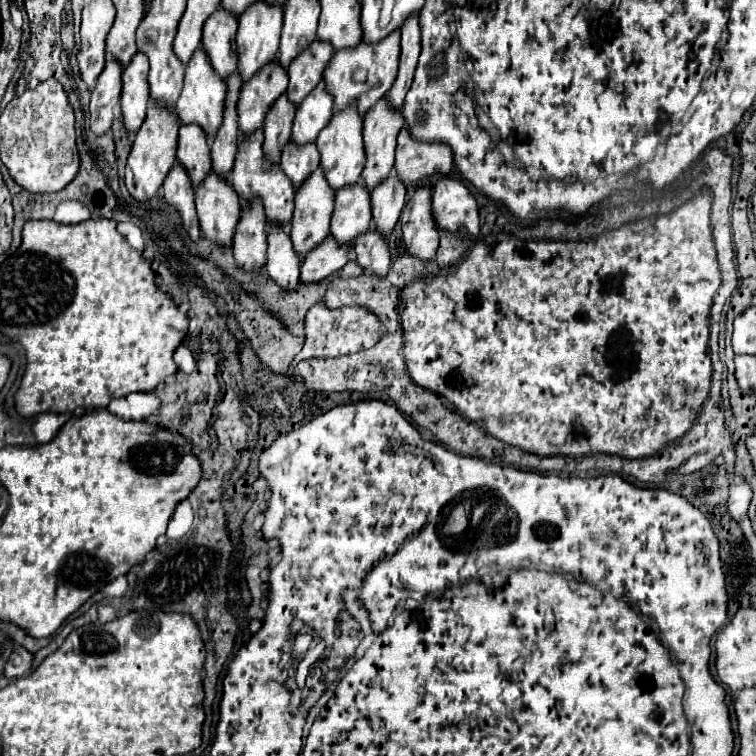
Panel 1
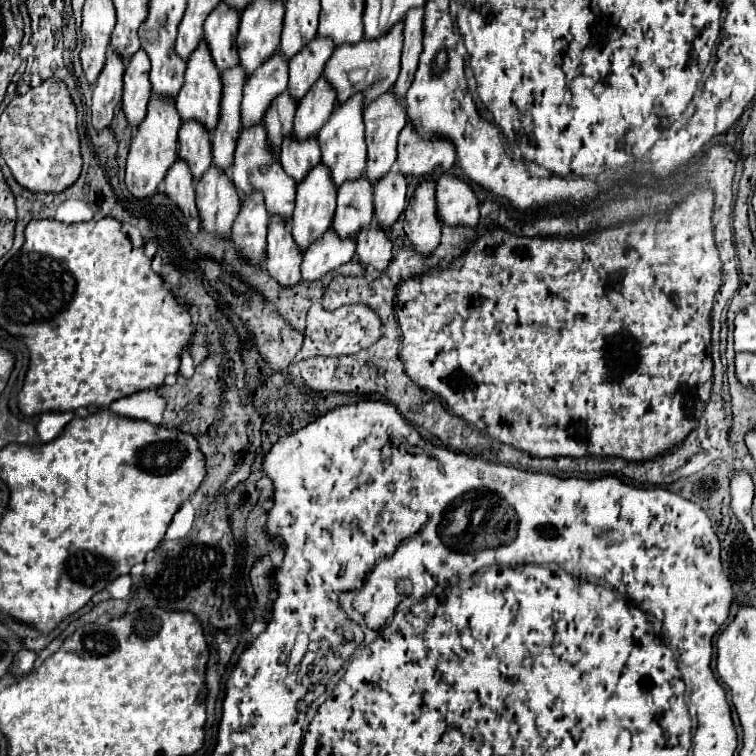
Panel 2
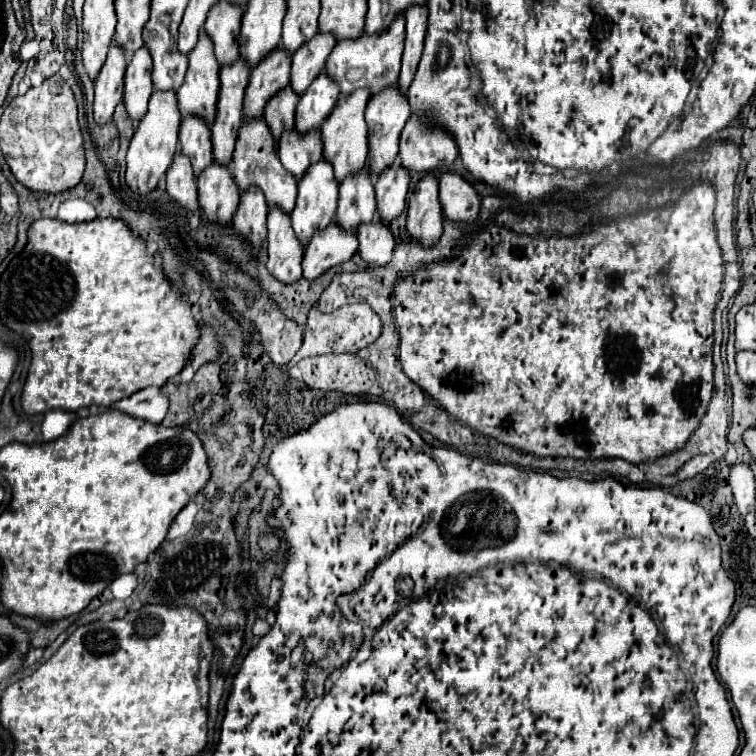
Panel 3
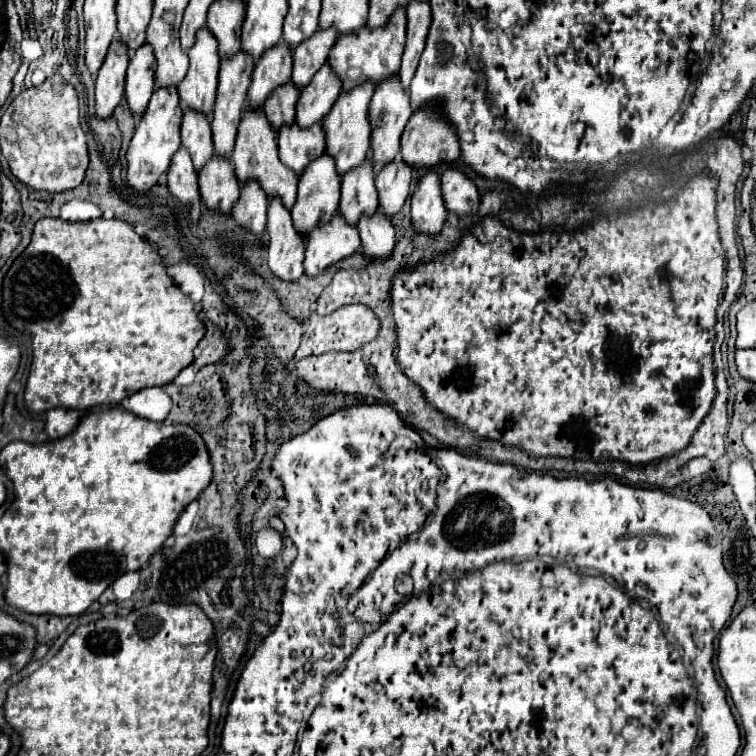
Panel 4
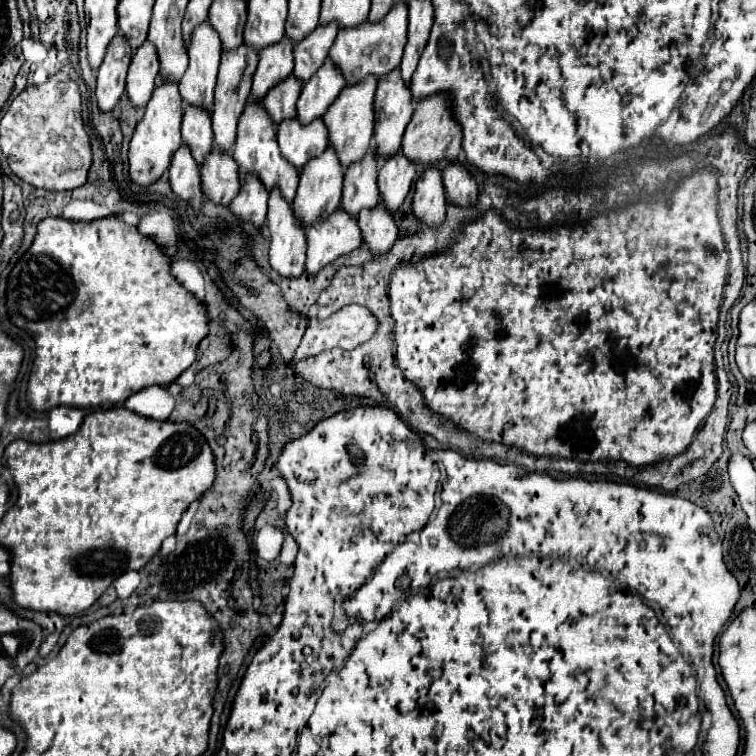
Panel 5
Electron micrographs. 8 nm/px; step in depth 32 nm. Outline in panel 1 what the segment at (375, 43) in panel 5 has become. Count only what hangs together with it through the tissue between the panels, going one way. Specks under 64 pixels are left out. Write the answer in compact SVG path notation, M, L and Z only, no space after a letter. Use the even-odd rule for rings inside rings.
M400 30L392 32L392 36L384 38L380 44L360 44L358 48L346 48L344 52L334 52L326 72L324 72L324 82L326 82L326 92L334 100L334 110L344 110L348 106L356 106L360 116L364 118L364 112L380 100L388 88L392 86L396 72L398 72L398 56L400 56ZM354 74L360 74L362 80L356 80Z

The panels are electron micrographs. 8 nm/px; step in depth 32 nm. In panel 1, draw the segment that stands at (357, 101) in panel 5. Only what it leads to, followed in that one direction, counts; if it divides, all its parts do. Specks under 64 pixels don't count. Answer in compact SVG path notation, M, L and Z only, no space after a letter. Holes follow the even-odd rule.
M346 108L344 112L334 112L328 126L316 138L316 146L320 152L320 170L324 172L328 184L334 192L340 188L352 186L360 180L360 172L364 168L364 144L362 144L362 118L356 108Z

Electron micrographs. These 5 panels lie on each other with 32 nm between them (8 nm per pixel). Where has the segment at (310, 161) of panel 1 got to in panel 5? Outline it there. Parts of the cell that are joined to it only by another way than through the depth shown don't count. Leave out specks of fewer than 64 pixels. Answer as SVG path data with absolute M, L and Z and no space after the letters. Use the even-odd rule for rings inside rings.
M296 118L286 120L278 124L278 144L282 158L300 172L310 158L320 156L328 148L328 130L322 118L308 126L302 126Z

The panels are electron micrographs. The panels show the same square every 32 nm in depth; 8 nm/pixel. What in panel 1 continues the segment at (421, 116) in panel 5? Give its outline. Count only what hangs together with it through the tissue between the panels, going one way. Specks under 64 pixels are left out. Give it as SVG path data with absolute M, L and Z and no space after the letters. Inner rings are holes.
M402 128L396 146L396 174L404 184L418 184L432 174L448 176L452 172L452 150L444 144L414 142Z

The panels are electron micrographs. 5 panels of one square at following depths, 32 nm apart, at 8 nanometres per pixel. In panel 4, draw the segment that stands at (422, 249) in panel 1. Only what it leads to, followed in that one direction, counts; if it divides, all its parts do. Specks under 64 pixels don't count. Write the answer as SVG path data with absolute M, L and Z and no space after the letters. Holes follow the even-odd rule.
M436 172L424 174L412 194L412 228L418 234L436 238L446 220L444 202L440 196L440 178Z

